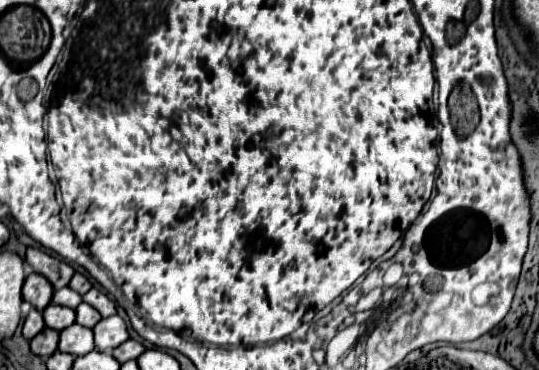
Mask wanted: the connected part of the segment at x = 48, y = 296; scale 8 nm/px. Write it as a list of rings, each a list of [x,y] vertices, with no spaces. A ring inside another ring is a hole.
[[[36,272],[26,278],[24,288],[22,288],[24,300],[30,302],[38,310],[44,310],[52,302],[52,294],[54,294],[52,284],[42,274],[36,274]]]

